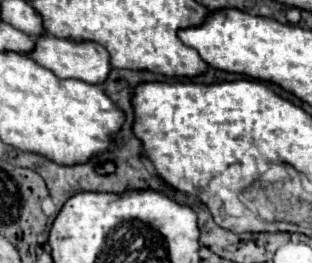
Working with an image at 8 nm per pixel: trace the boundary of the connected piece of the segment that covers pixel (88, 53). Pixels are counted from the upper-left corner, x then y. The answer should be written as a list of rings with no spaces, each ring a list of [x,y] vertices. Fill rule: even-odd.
[[[40,34],[34,40],[34,48],[28,52],[28,56],[34,62],[38,62],[40,66],[52,70],[60,78],[76,78],[76,80],[82,80],[82,82],[88,82],[88,84],[104,82],[108,72],[110,72],[108,52],[96,42],[74,42],[74,40],[56,38],[56,36],[50,36],[50,34]]]

